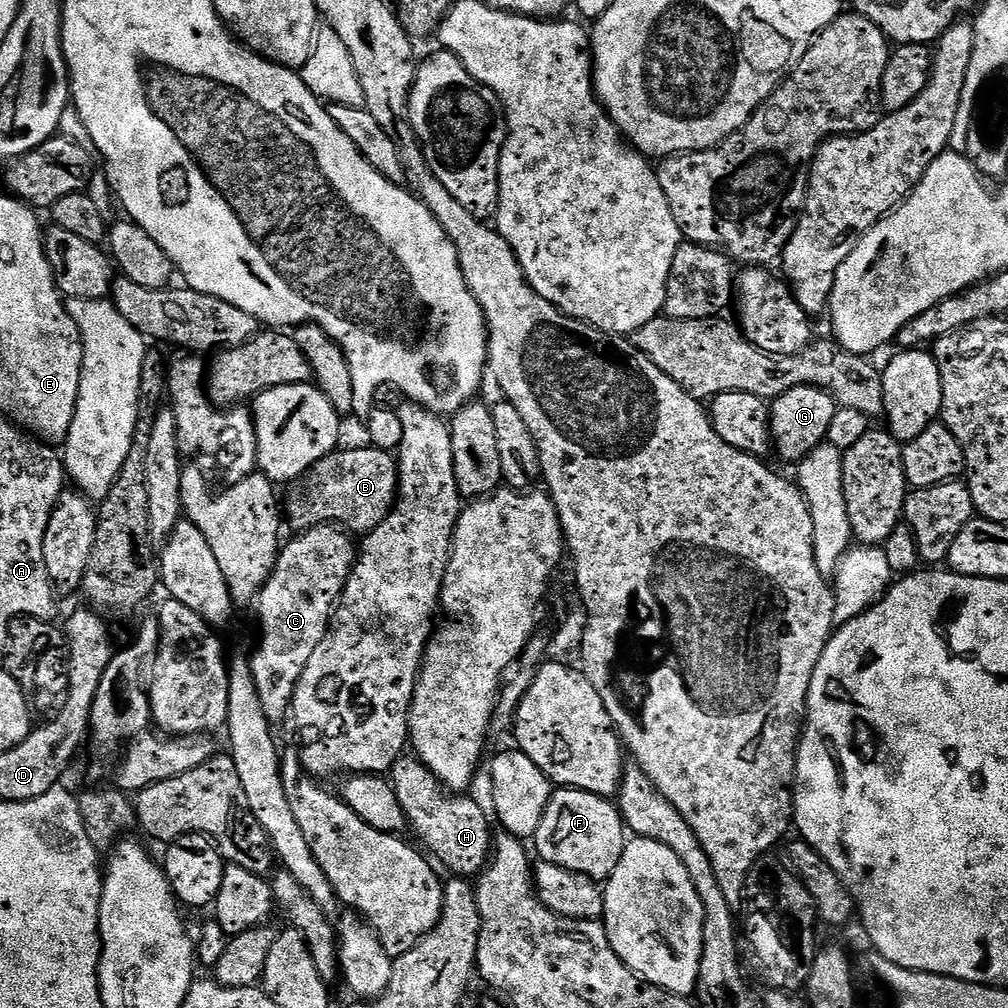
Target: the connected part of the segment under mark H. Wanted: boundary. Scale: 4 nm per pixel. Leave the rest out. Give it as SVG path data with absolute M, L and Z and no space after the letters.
M405 754L392 763L390 783L394 794L398 794L398 802L402 802L411 831L416 831L424 839L423 847L457 877L479 877L494 851L493 821L490 816L488 821L483 806L471 800L468 794L449 792L440 779L412 754Z

